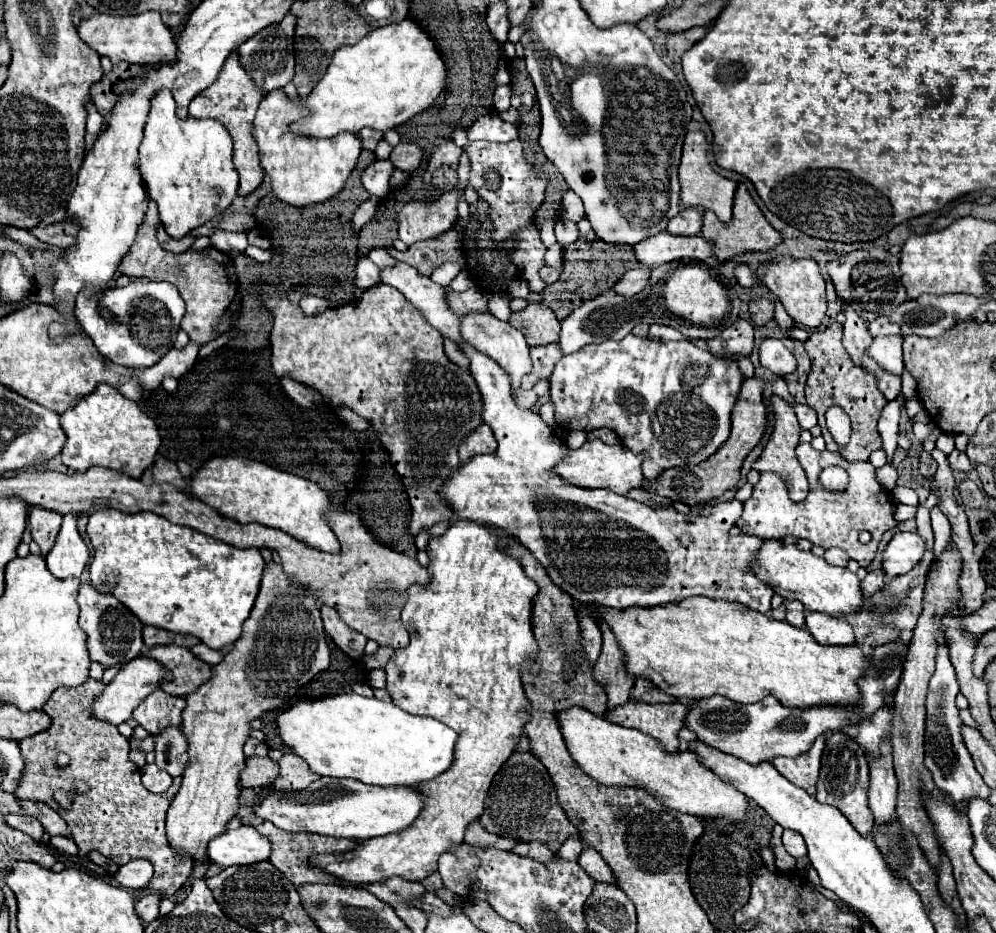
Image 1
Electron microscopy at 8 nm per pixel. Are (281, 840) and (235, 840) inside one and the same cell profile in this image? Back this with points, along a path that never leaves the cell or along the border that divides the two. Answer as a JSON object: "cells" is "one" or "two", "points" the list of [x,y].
{"cells":"two","points":[[256,827],[257,831],[260,831],[265,837],[267,837],[267,839],[269,839],[270,841],[270,844],[272,845],[272,851],[269,860]]}

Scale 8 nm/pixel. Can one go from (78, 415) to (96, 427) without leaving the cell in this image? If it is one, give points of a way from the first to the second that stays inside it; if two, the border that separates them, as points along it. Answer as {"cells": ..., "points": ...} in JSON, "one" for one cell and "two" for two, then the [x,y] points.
{"cells":"one","points":[[88,422]]}

